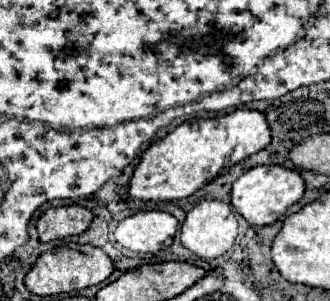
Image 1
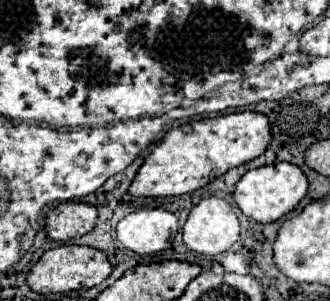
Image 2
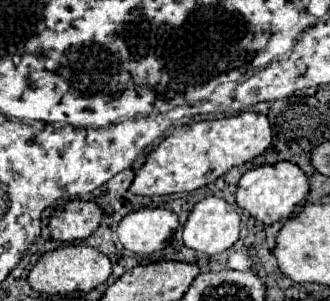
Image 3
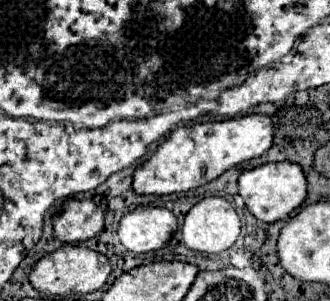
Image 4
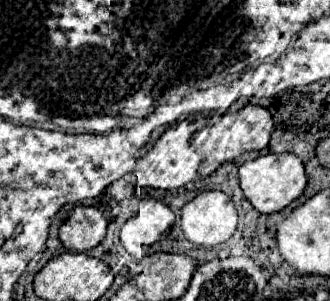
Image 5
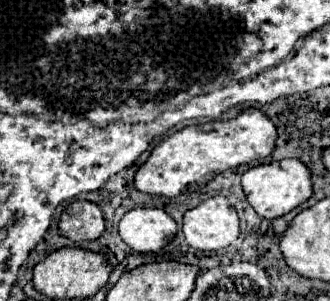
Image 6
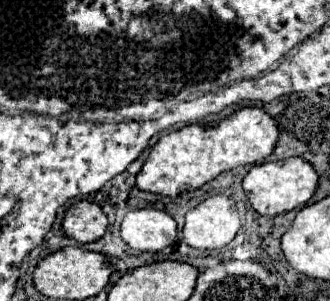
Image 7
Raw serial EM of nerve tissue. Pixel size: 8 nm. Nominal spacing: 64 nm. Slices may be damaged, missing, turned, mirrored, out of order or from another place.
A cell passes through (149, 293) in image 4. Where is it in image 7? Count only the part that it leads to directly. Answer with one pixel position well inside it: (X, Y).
(163, 286)

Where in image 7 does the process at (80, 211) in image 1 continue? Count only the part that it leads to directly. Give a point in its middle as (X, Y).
(85, 222)

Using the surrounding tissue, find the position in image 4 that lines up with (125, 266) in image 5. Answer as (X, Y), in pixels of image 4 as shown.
(123, 259)

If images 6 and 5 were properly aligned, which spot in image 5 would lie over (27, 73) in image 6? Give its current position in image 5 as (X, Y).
(29, 80)

